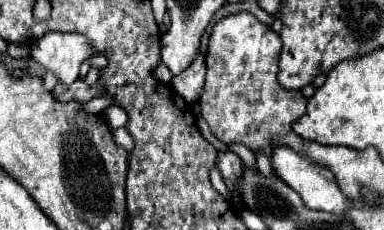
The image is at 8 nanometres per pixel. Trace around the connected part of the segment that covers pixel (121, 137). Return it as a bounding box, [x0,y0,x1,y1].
[113,127,133,149]

